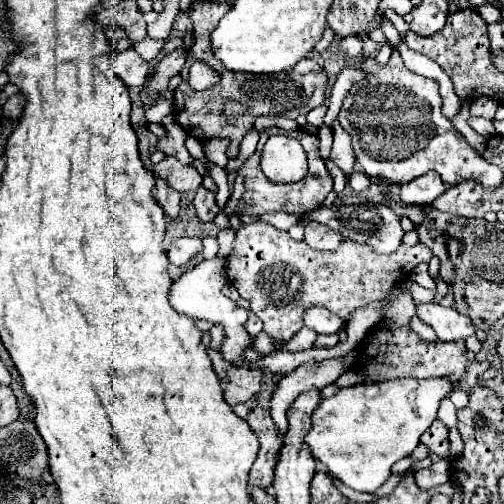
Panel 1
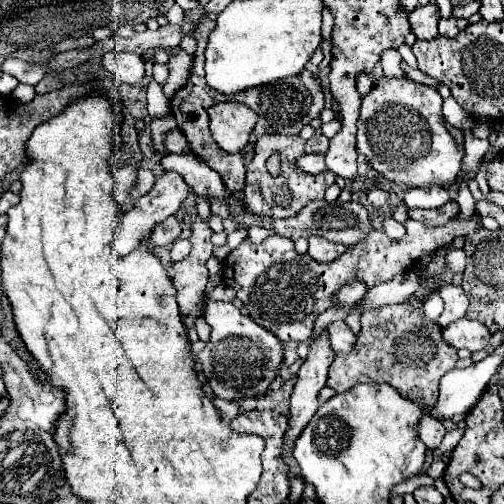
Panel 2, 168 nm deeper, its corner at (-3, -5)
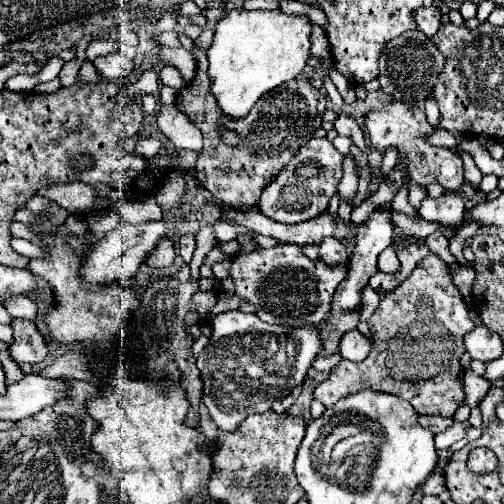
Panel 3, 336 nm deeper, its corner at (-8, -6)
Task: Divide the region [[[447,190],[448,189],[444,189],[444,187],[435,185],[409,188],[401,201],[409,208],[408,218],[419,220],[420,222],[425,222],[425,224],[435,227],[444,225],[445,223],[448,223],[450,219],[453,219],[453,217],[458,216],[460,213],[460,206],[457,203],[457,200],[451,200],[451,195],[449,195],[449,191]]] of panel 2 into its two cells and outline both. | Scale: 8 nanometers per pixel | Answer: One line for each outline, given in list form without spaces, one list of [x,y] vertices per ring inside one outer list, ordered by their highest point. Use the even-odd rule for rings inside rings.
[[[435,185],[409,188],[401,202],[404,202],[409,209],[439,209],[451,200],[451,195],[447,190]]]
[[[450,200],[443,207],[435,210],[409,209],[408,218],[425,222],[425,224],[432,227],[440,226],[448,223],[453,217],[458,216],[460,213],[459,207],[457,200]]]

